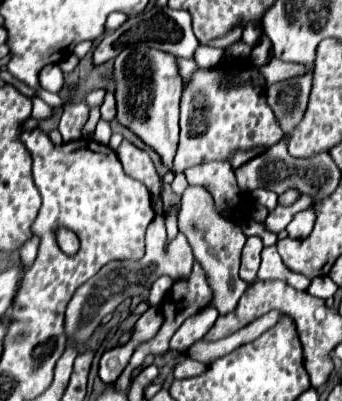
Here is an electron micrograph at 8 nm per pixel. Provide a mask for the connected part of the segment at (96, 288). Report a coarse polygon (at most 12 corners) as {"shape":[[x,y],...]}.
{"shape":[[163,218],[139,262],[109,262],[65,310],[69,344],[83,346],[125,298],[159,276],[186,280],[195,257]]}

